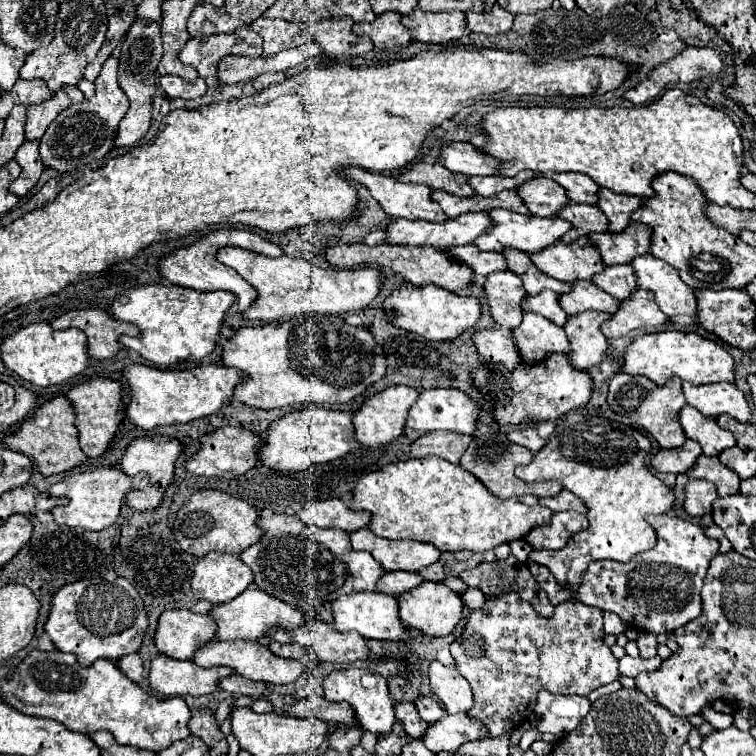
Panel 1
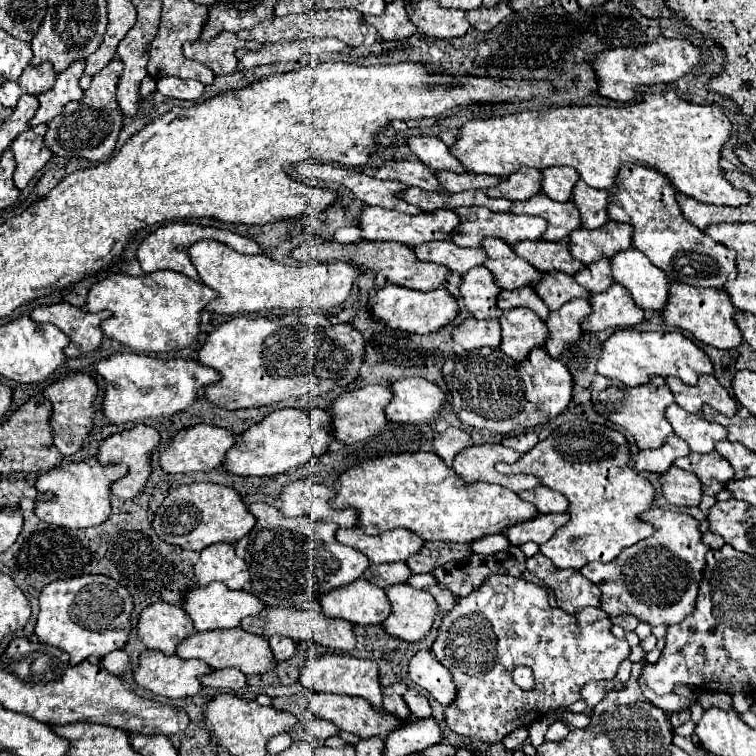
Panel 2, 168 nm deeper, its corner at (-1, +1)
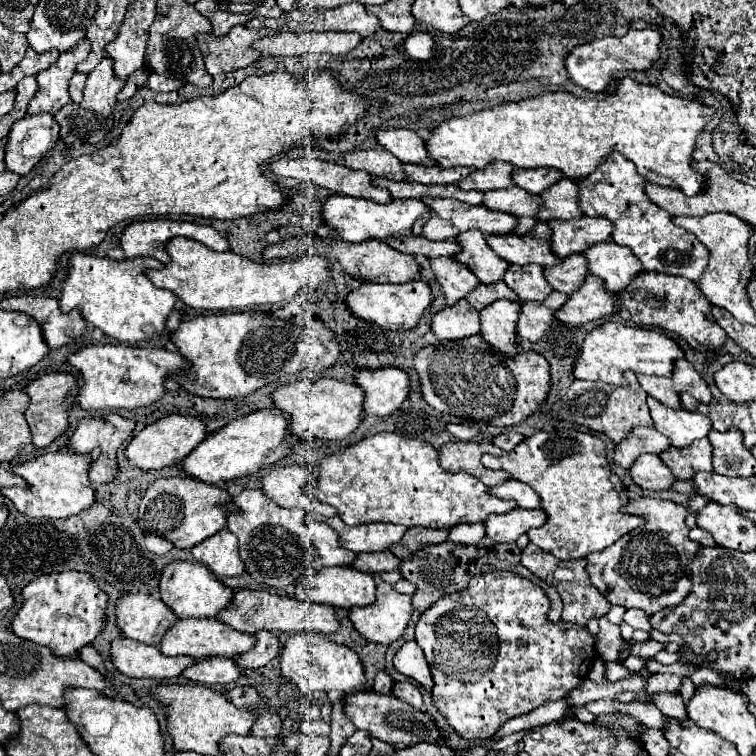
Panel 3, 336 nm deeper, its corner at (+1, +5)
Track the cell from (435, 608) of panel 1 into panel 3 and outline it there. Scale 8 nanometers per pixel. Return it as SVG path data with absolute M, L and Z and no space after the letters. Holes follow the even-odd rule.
M382 581L376 589L376 601L368 607L352 607L348 619L366 639L392 645L404 635L412 615L412 597L398 593L390 583Z

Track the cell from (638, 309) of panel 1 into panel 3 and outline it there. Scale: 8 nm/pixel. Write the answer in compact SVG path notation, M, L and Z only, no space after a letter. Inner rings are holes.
M594 275L586 277L586 283L568 297L566 305L556 311L556 317L570 325L584 325L614 313L618 305L618 295L604 291L604 283Z

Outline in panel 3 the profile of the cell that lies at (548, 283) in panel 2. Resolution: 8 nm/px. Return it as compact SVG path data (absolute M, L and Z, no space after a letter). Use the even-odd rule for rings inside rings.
M510 265L504 275L504 281L518 293L520 303L544 301L552 293L552 287L548 287L548 281L544 279L544 267Z

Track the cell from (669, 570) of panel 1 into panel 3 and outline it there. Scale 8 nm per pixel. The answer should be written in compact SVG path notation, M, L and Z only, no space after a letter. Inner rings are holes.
M640 497L630 499L624 511L644 517L644 525L620 537L606 551L598 551L586 557L586 571L592 585L612 603L622 607L638 607L648 617L664 607L674 607L688 597L692 589L692 559L700 549L698 541L688 537L690 529L684 523L690 511L674 501Z

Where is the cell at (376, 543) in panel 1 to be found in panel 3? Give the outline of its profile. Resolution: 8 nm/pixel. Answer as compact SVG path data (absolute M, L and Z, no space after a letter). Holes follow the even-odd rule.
M340 517L324 521L340 535L342 547L348 547L354 553L388 551L388 547L392 547L392 543L398 543L406 533L406 527L390 523L368 523L368 525L348 527Z

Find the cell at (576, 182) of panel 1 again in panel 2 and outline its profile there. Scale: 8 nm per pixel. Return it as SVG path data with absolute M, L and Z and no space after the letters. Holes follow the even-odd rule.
M548 167L542 171L540 191L554 201L570 201L570 189L578 181L578 173L572 167Z

